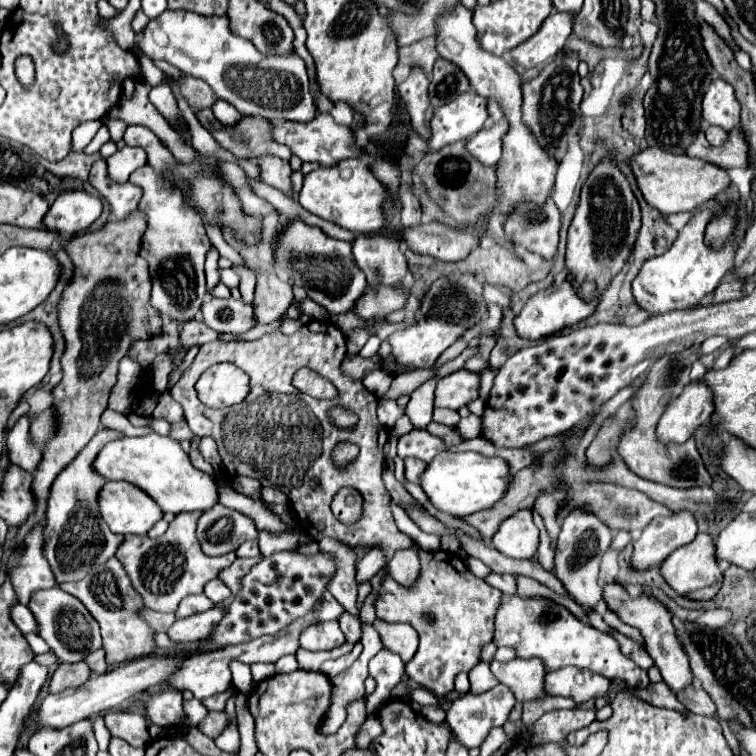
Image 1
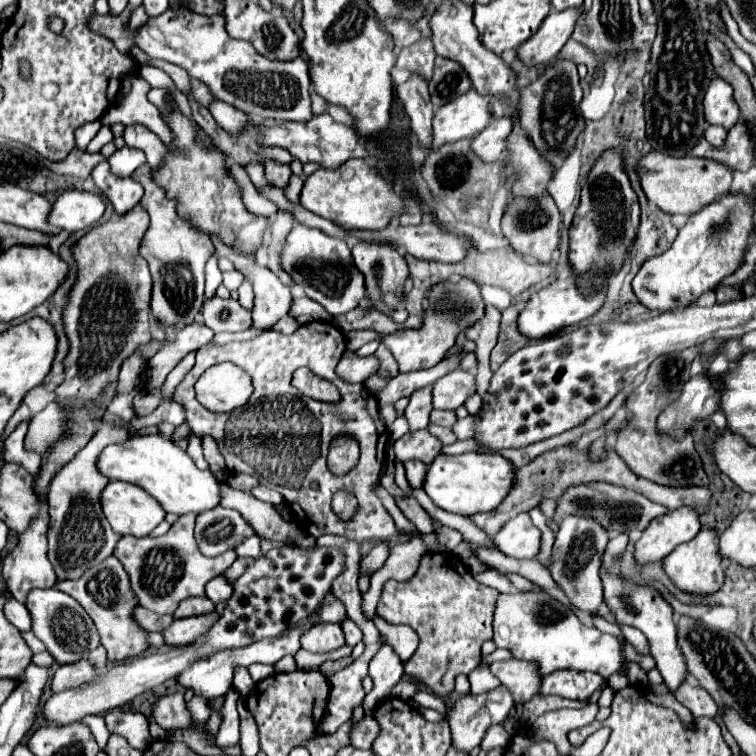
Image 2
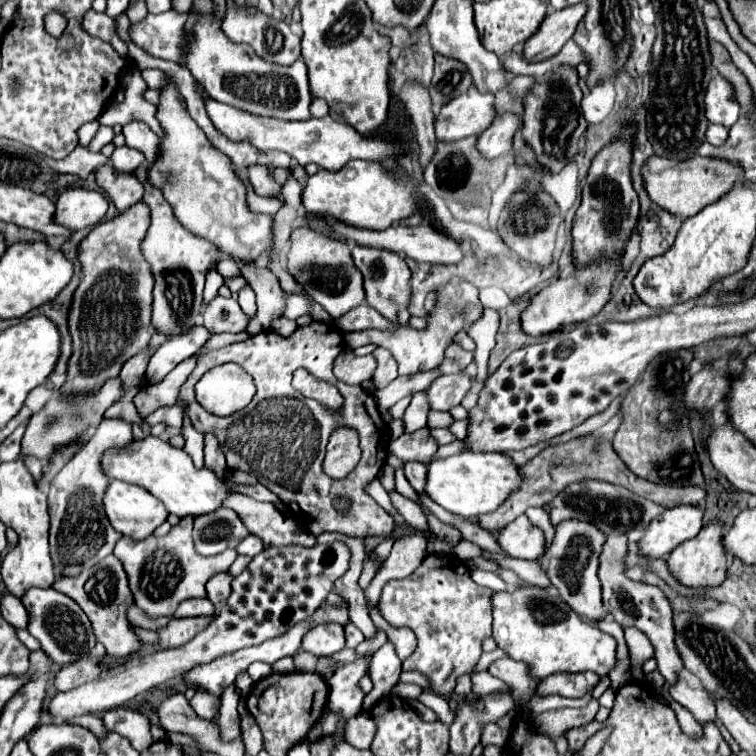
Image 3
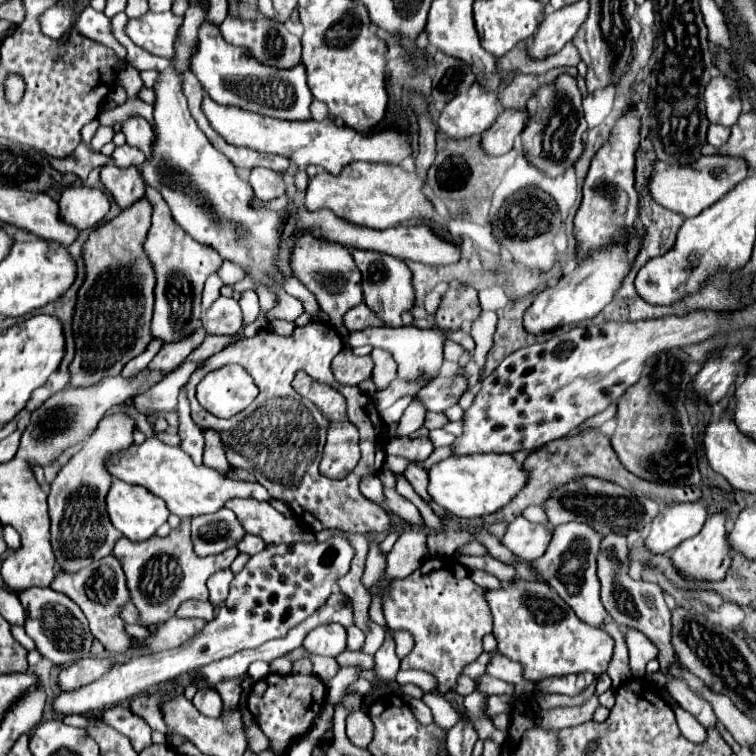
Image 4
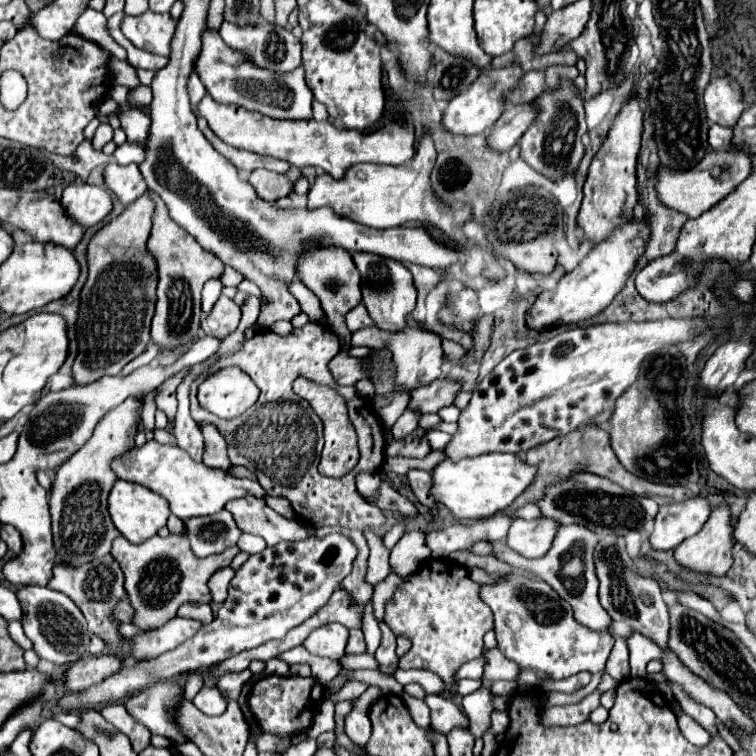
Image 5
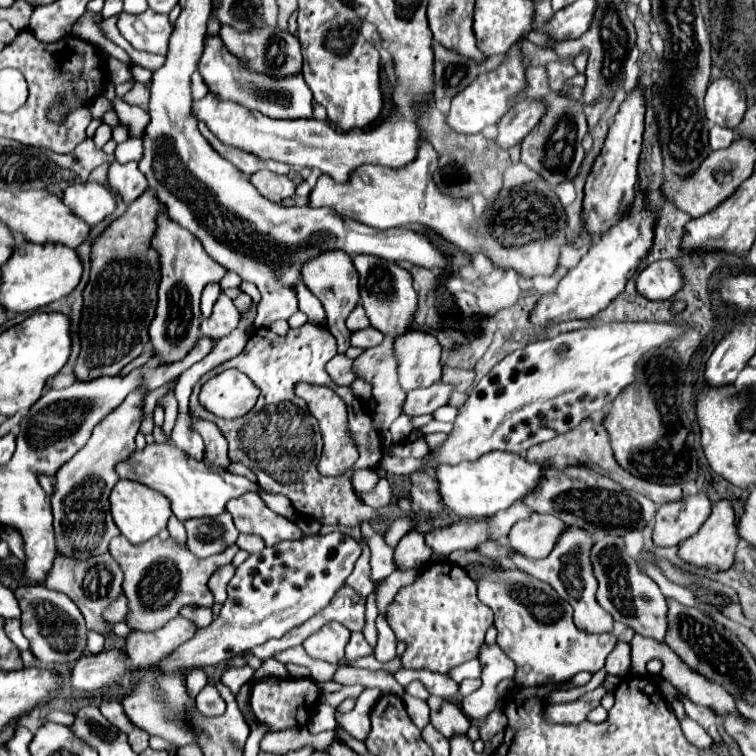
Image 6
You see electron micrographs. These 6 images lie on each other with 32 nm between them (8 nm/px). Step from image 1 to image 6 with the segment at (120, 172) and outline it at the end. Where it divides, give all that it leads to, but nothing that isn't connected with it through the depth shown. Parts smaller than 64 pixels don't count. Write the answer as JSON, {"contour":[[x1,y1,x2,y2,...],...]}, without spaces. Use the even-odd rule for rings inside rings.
{"contour":[[128,138,126,142,118,144,118,148,116,148,116,152,114,152,114,158,116,158,120,164,140,162,140,160,142,160,142,140,140,140,140,138]]}

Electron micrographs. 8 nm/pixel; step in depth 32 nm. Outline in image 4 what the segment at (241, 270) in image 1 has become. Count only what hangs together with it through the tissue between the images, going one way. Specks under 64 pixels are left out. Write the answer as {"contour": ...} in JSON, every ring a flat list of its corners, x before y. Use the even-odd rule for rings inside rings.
{"contour":[[254,290,242,292,242,296,240,296,238,302,240,302,240,308,244,312,244,326,250,324,250,322,254,322,256,316,258,316,258,296,254,294]]}

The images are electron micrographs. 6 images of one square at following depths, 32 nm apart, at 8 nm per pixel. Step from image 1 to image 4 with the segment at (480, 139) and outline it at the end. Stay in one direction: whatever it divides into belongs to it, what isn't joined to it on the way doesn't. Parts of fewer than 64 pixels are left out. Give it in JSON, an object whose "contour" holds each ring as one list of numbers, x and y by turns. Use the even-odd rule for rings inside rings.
{"contour":[[504,110,498,120,482,134,482,150,490,156,506,154,514,148,516,136,526,126,526,110]]}

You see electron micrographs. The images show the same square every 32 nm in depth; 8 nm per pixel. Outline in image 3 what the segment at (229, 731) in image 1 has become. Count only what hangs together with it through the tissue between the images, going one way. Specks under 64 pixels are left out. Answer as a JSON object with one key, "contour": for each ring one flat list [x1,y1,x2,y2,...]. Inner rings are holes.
{"contour":[[230,684,224,694,222,694,222,706,220,706,220,716,218,721,221,726,221,737,223,741,234,740,240,734,240,717,237,710,240,690]]}

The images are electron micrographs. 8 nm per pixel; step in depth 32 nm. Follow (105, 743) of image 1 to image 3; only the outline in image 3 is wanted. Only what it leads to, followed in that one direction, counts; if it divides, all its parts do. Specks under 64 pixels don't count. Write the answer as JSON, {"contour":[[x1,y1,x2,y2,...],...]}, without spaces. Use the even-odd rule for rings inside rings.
{"contour":[[88,714,68,720,67,723,78,724,88,728,99,740,106,737,106,728,104,727,103,719,98,716]]}

